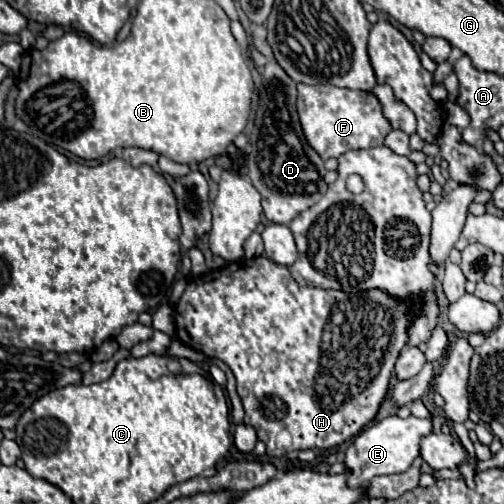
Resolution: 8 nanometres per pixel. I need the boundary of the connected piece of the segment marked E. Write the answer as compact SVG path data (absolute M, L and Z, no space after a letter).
M397 415L385 417L369 427L365 427L345 449L345 469L349 471L347 483L353 489L365 487L373 477L377 475L391 475L391 473L403 473L409 469L413 459L419 455L419 439L423 435L431 433L431 421L429 419L399 419Z

